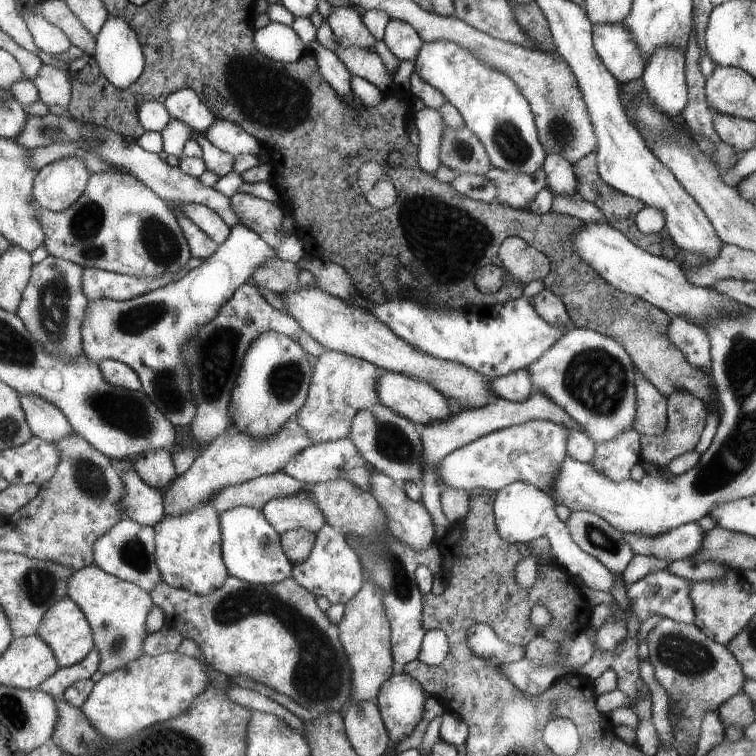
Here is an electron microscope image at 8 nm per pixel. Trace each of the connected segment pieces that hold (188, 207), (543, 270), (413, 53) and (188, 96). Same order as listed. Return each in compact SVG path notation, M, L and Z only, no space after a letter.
M170 203L170 206L178 207L217 245L228 238L232 227L215 210L198 203Z
M520 237L505 238L500 257L506 277L517 278L526 284L542 281L551 271L548 257Z
M390 19L385 28L383 41L390 52L400 60L414 60L423 47L423 40L416 29L400 19Z
M180 89L172 93L166 100L166 107L172 119L181 120L200 133L216 118L192 89Z

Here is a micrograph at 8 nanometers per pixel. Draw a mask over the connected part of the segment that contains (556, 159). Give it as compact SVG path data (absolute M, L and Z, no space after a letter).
M552 153L545 158L542 168L548 176L548 186L559 195L576 195L577 177L573 164L562 155Z

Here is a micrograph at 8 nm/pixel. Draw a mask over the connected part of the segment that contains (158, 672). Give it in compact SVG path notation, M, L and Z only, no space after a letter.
M178 651L165 652L156 656L142 654L123 667L110 671L101 680L95 682L90 696L81 707L101 735L113 741L119 741L138 734L142 729L150 727L154 723L185 713L208 686L209 666L199 658L180 654Z

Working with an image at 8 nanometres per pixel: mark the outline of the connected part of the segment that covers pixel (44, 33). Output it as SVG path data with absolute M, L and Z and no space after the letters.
M38 3L35 9L25 8L25 19L28 21L30 30L35 34L38 46L50 54L62 54L72 48L72 39L51 20L45 17L42 8L43 3Z

